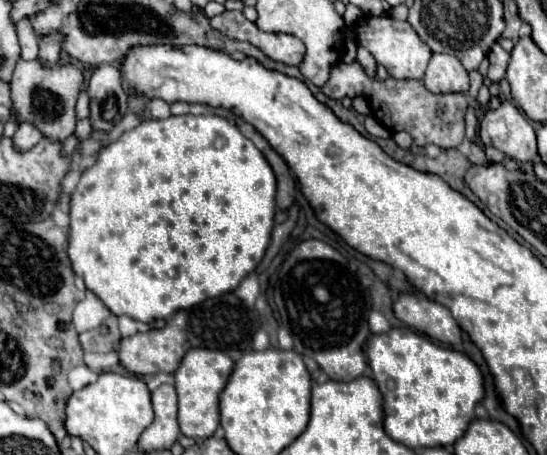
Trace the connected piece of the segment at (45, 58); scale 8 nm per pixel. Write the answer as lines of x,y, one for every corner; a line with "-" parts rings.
53,33
53,35
41,39
41,43
39,43
39,59
43,63
49,63
49,65
57,63
59,51
61,51
61,39
63,39
61,33

